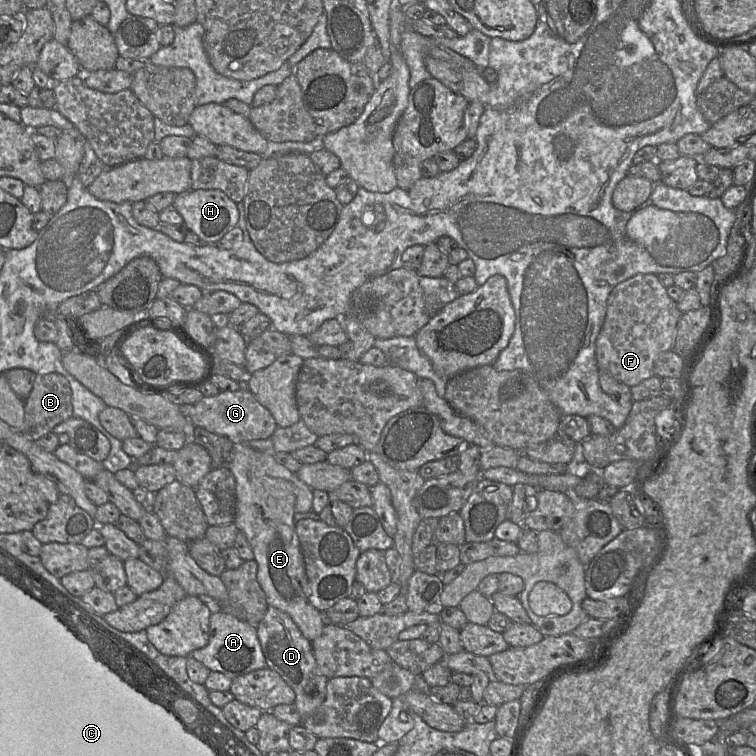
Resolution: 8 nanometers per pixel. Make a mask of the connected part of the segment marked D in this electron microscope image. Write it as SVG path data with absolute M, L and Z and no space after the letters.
M270 606L263 619L257 625L257 635L264 653L266 660L266 667L277 672L283 680L294 690L295 692L295 706L301 716L301 724L304 719L314 713L320 705L324 702L326 696L326 685L328 678L322 675L317 666L311 642L306 639L292 618L285 612Z

